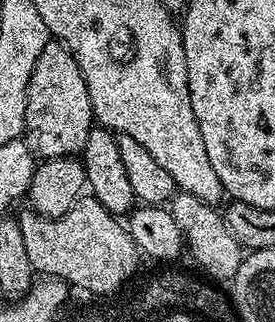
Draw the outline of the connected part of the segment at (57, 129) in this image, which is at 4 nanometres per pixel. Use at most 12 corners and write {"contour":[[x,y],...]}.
{"contour":[[44,44],[26,85],[39,159],[81,155],[95,125],[80,64]]}

